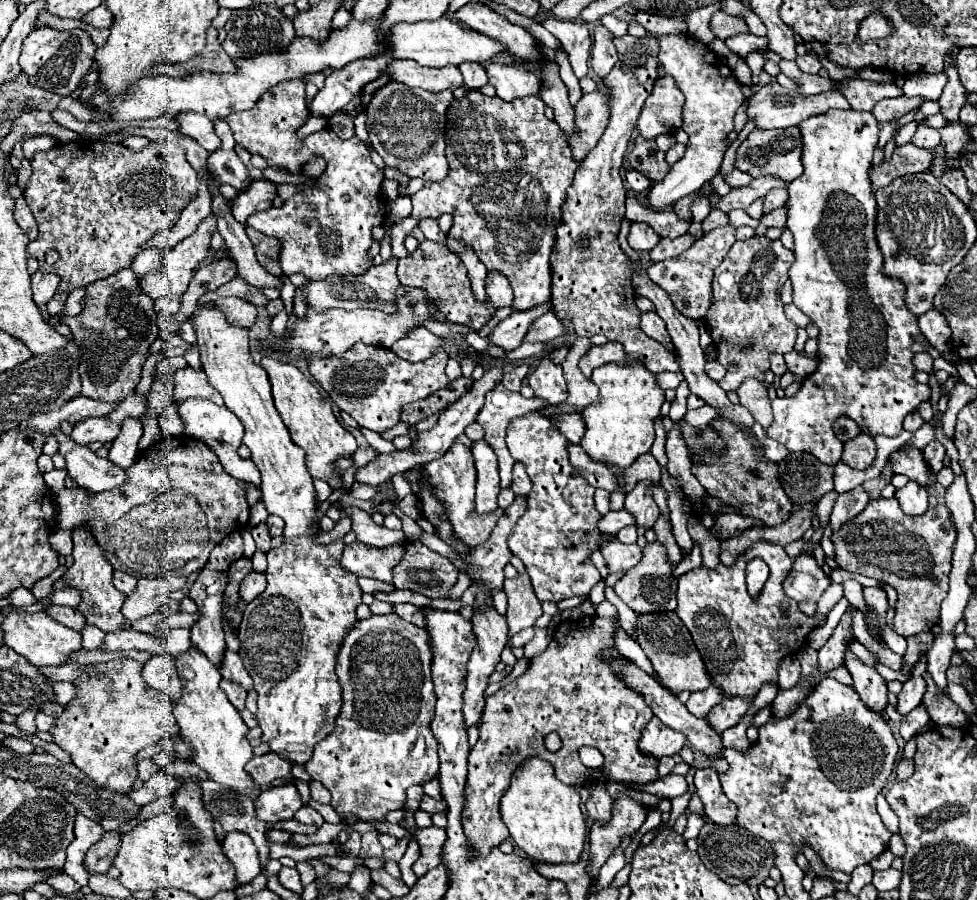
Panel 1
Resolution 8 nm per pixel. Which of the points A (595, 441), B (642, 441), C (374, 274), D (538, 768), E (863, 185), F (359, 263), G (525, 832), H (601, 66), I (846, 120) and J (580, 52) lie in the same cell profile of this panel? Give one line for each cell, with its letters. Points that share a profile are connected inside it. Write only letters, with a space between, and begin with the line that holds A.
A B
C
D G
E I
F
H
J

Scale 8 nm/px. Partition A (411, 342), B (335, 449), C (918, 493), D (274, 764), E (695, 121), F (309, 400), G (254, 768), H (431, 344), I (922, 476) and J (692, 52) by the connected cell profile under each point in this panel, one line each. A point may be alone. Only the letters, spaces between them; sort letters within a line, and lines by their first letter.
A H
B F
C
D G
E J
I

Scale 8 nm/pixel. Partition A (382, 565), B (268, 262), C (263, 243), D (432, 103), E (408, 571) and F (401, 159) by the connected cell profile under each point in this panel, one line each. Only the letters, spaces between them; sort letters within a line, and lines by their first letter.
A
B C
D F
E

